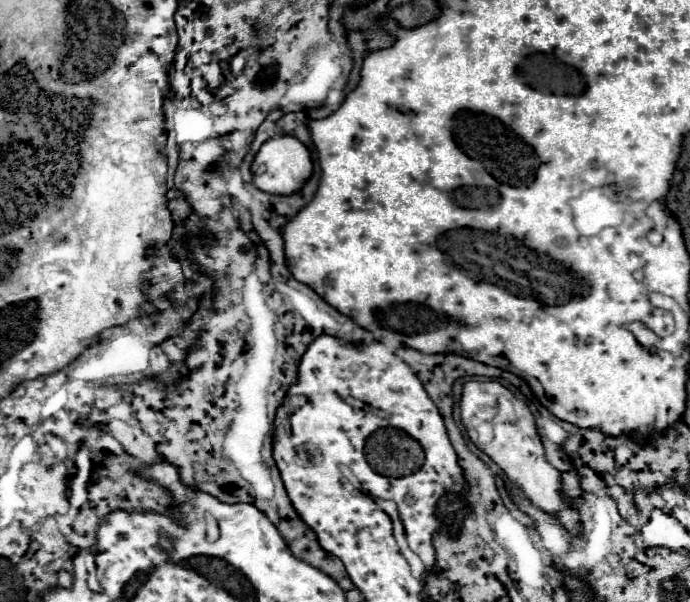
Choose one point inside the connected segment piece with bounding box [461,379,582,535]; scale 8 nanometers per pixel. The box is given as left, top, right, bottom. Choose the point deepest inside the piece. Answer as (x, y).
(517, 449)

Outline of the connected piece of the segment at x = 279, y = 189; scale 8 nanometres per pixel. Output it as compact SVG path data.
M279 135L275 139L265 141L251 163L253 185L265 193L277 193L277 195L291 195L299 191L301 185L311 177L311 171L313 165L307 147L299 139L289 135Z

